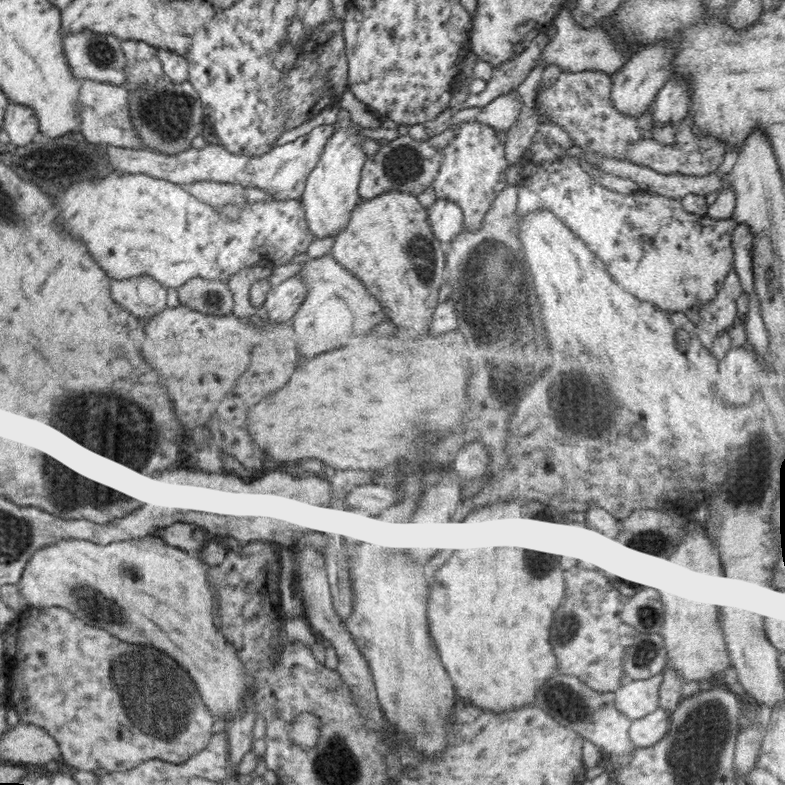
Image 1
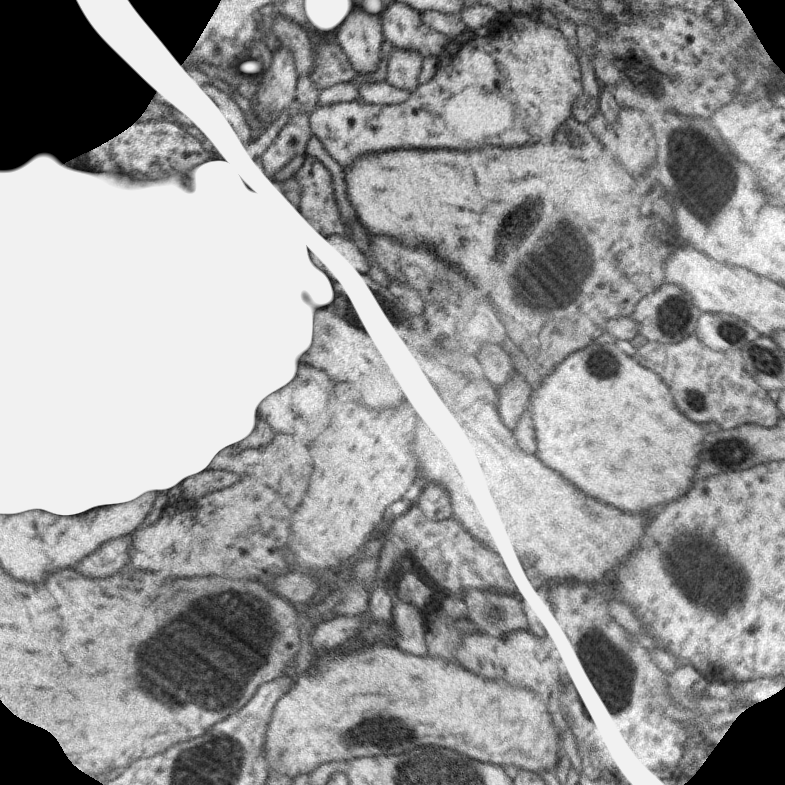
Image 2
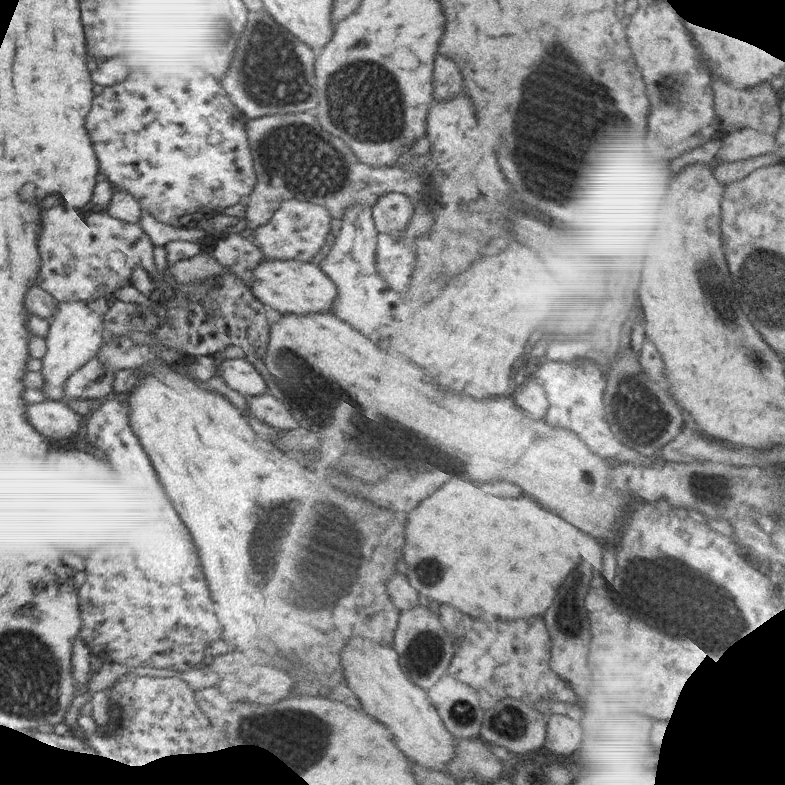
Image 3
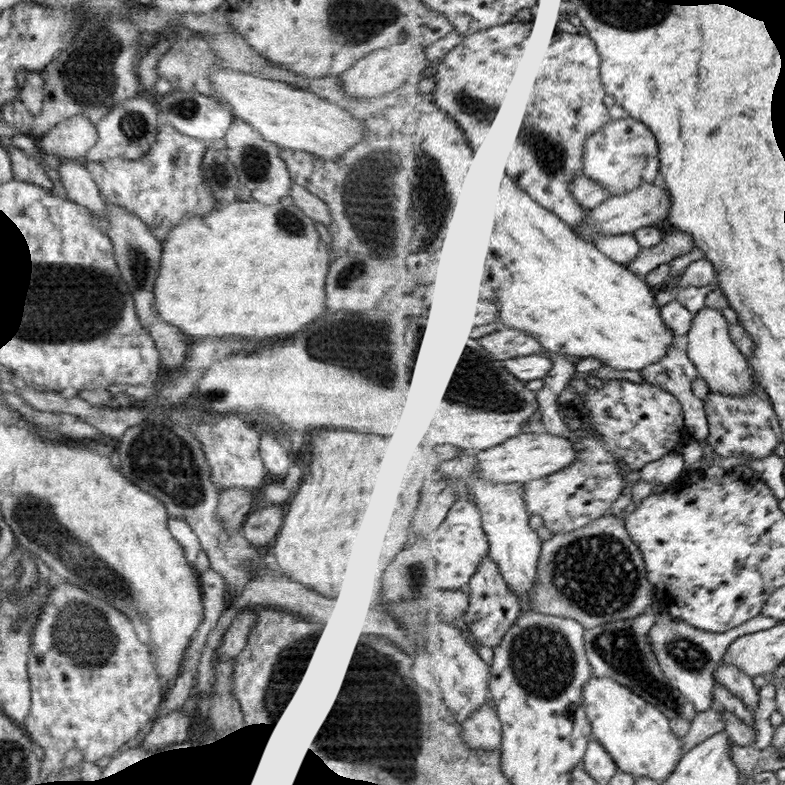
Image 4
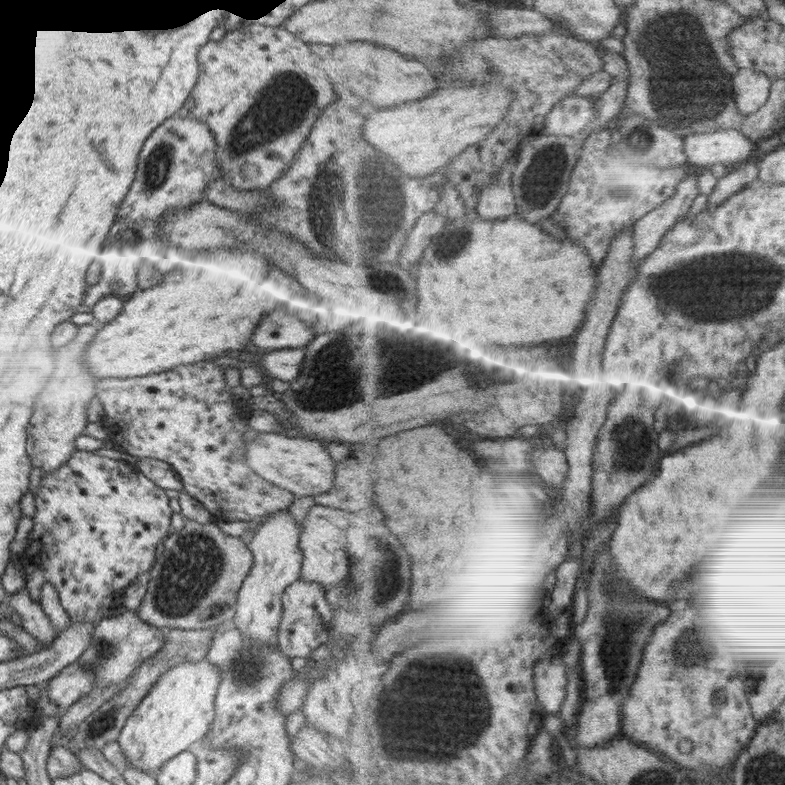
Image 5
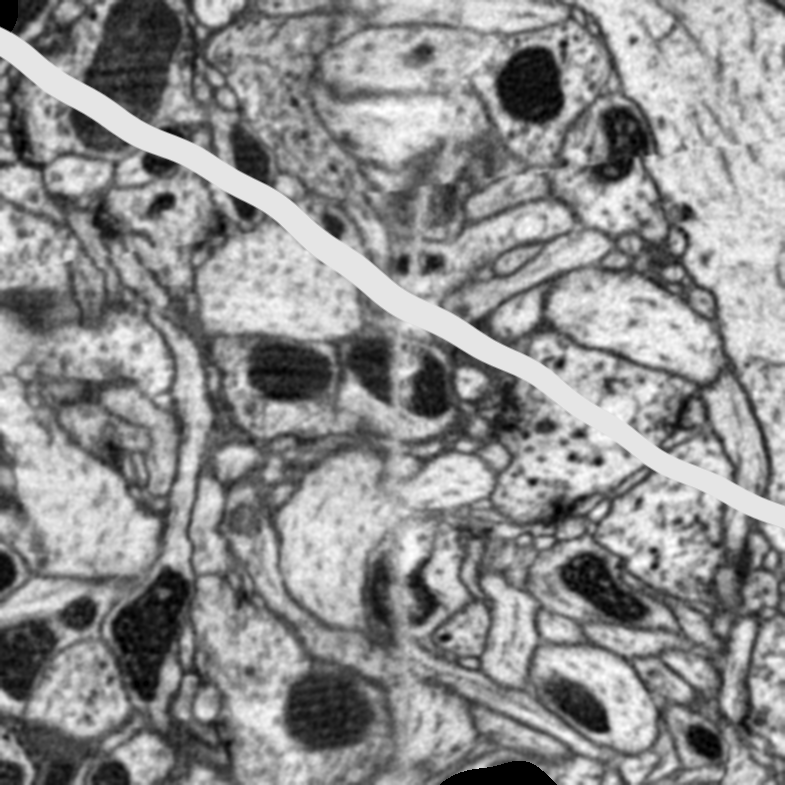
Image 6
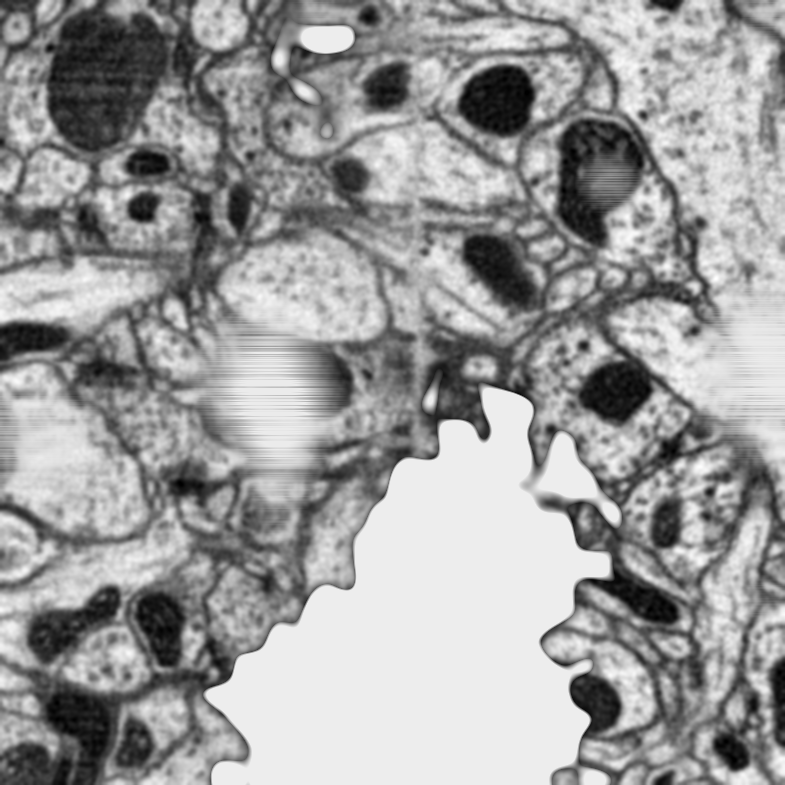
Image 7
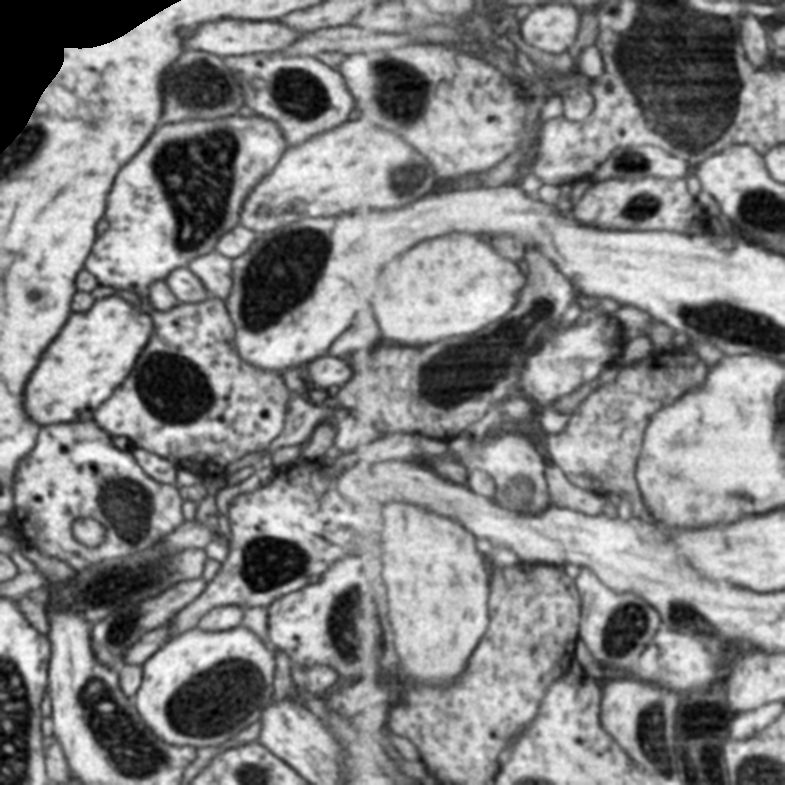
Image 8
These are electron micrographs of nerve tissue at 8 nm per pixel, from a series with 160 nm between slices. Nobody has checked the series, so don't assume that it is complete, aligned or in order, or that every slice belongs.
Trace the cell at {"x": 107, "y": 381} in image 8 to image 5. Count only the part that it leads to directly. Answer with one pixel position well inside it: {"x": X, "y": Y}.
{"x": 196, "y": 315}

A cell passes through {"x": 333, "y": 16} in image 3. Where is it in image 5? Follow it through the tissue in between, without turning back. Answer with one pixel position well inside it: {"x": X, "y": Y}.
{"x": 175, "y": 777}

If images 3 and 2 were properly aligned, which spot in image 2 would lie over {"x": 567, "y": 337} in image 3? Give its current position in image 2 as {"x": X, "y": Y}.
{"x": 387, "y": 564}

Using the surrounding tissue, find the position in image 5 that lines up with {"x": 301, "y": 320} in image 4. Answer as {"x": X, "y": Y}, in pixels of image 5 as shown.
{"x": 465, "y": 335}

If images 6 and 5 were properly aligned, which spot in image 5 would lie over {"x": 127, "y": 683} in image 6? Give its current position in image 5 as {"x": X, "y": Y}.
{"x": 638, "y": 675}

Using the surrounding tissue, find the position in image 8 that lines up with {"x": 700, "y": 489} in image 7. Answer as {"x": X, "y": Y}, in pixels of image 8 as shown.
{"x": 97, "y": 489}

